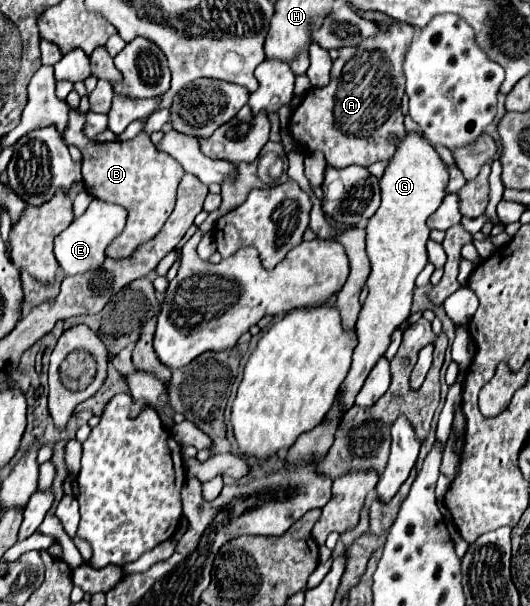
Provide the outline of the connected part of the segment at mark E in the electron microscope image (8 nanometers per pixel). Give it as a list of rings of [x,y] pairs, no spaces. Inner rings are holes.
[[[93,198],[89,208],[55,238],[55,256],[57,256],[57,262],[63,268],[63,272],[67,276],[75,276],[79,272],[97,270],[103,264],[103,260],[107,258],[107,254],[105,254],[107,246],[123,232],[125,220],[127,220],[127,210],[123,206]]]

